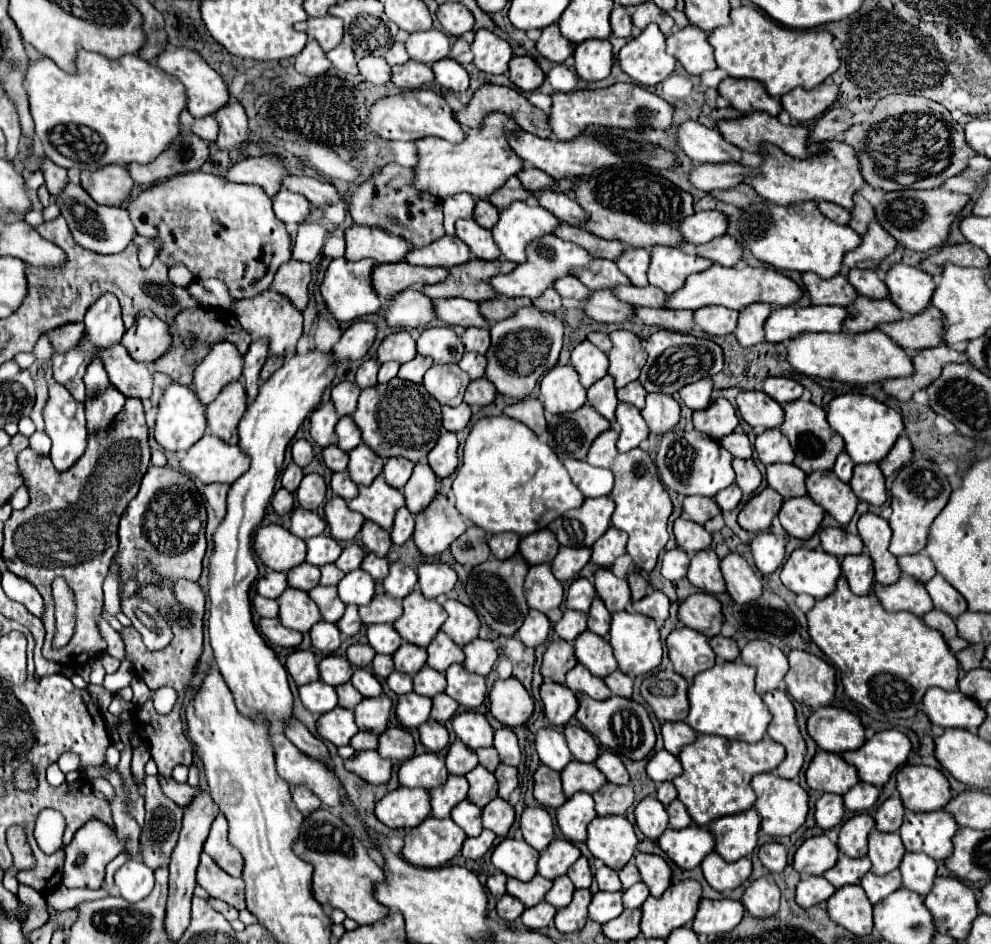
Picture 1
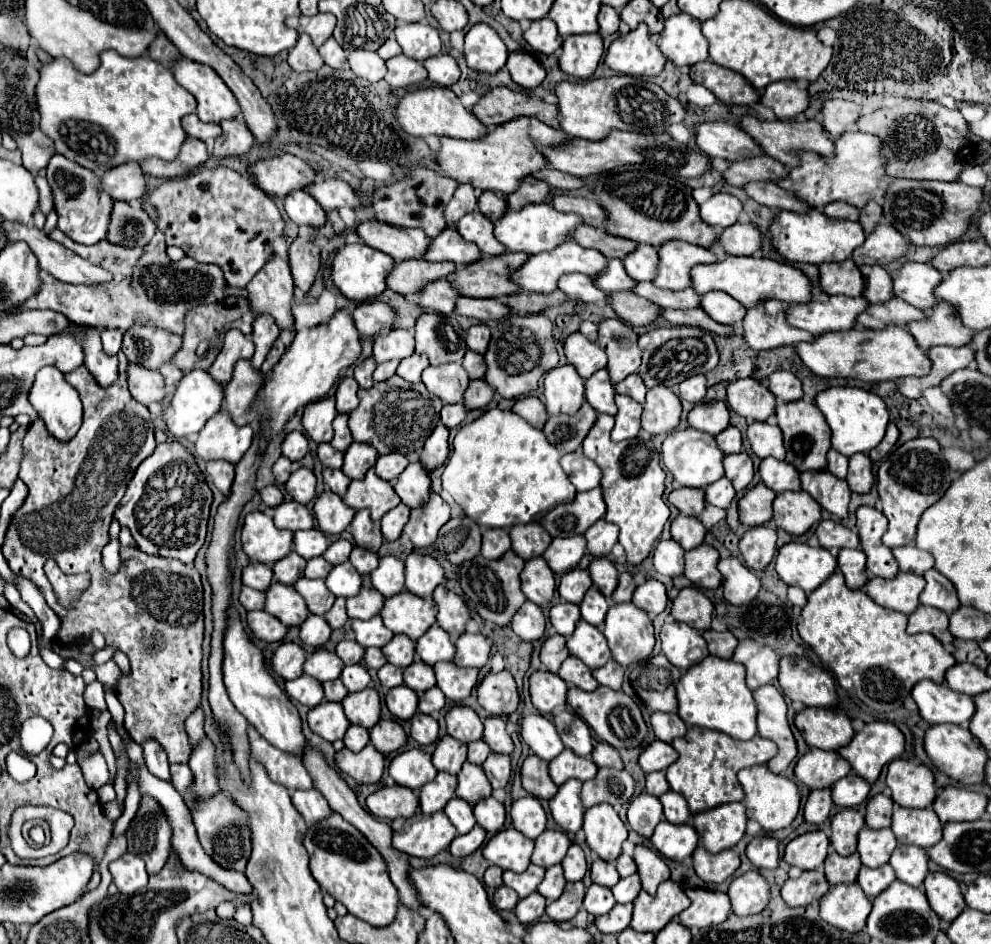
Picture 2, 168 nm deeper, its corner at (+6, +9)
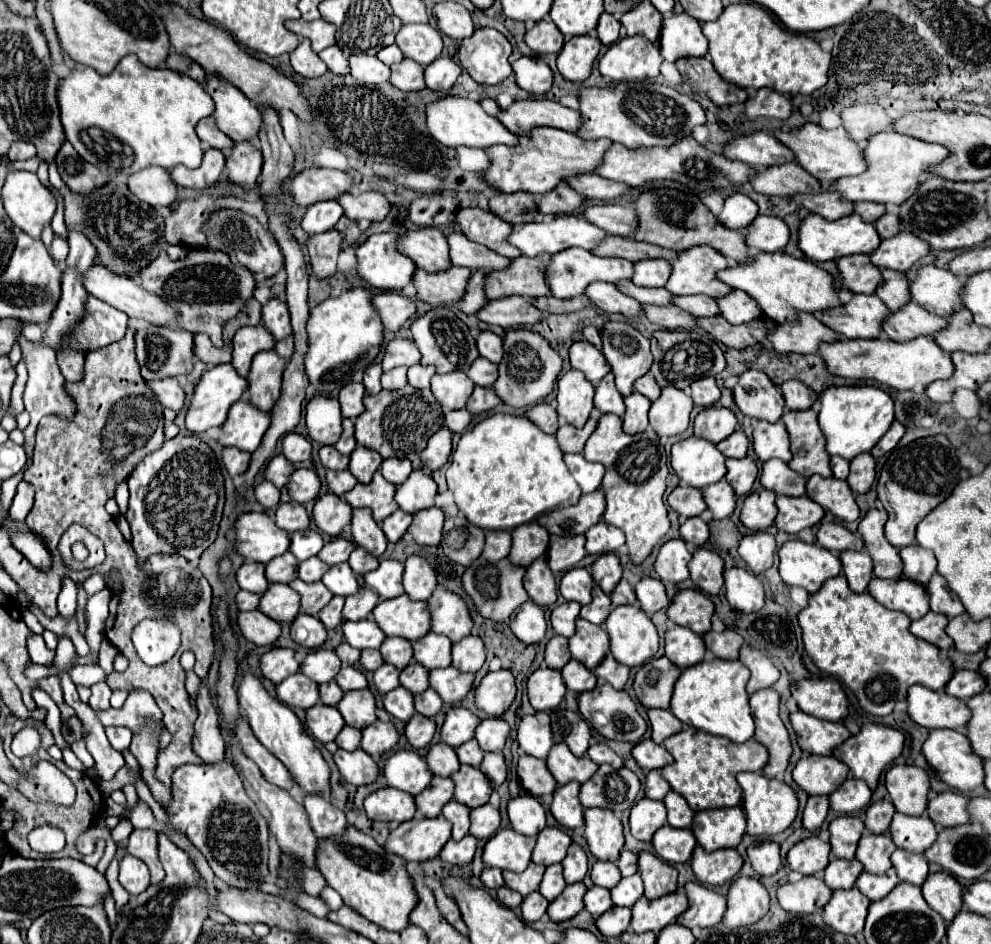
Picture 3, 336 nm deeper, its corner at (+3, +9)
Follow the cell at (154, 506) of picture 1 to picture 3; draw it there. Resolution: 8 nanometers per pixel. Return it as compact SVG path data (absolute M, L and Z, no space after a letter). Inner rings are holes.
M178 435L164 445L146 455L142 463L132 471L128 479L130 487L130 505L126 521L132 529L132 547L138 553L138 559L146 559L152 553L180 553L188 561L198 559L206 547L210 547L218 533L218 523L224 507L224 477L216 463L212 449L194 435Z

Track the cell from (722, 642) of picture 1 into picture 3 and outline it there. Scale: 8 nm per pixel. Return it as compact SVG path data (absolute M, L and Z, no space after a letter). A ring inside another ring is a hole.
M726 629L722 633L708 631L704 635L704 643L714 653L714 657L718 657L718 659L738 659L738 651L740 651L744 639L736 631Z

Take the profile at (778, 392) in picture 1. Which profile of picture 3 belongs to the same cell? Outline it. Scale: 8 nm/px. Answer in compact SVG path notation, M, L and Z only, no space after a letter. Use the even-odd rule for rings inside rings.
M784 381L780 385L782 389L782 395L784 395L784 401L786 401L786 407L790 411L798 411L798 409L810 409L812 403L816 401L816 393L808 387L808 385L802 385L802 381Z

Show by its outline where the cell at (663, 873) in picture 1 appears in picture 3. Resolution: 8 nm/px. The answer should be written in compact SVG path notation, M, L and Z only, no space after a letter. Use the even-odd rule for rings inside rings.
M642 851L638 855L638 871L644 879L644 895L648 899L656 899L676 891L678 871L670 863L662 861L658 855Z

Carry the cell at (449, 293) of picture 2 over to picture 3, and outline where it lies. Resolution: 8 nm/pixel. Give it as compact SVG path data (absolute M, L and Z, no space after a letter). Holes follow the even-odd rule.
M476 271L470 275L466 293L462 297L460 303L456 303L456 307L464 313L476 313L482 305L486 305L486 295L484 295L484 273Z

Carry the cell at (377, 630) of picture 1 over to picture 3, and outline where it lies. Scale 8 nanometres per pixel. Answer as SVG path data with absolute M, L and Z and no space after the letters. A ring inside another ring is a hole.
M368 617L362 621L344 621L342 625L346 643L350 643L356 649L380 649L382 641L386 639L386 635L382 633L382 629Z

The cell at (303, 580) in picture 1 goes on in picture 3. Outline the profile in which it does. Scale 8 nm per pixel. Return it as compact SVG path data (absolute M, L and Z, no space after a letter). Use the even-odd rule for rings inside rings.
M288 551L282 557L274 557L274 561L270 561L266 565L266 579L270 583L290 583L290 581L294 581L298 577L296 569L298 569L298 561Z

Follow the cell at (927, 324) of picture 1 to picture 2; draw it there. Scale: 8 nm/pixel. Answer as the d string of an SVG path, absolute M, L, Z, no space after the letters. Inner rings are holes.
M939 301L931 311L927 321L913 321L913 325L907 327L911 335L917 339L919 347L929 351L931 347L937 345L949 345L949 347L963 347L971 343L975 331L967 329L955 307L951 303Z

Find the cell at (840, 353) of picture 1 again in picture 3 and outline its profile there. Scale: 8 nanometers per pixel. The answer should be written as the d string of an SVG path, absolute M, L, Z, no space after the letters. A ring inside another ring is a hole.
M920 335L906 343L896 343L886 337L878 339L838 339L834 343L822 343L818 347L820 357L826 361L826 369L832 375L848 379L872 379L890 389L914 389L920 393L936 379L948 379L954 373L950 353L942 351L932 337Z

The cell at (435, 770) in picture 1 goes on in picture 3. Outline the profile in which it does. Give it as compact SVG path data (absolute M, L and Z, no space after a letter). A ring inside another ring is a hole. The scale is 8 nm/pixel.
M396 751L386 759L384 777L390 787L418 795L430 785L434 775L428 771L426 759L416 751Z

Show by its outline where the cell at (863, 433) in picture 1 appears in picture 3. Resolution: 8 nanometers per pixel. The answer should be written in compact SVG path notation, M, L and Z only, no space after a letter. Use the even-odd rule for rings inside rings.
M828 387L826 391L820 393L820 401L822 401L822 409L818 413L818 423L822 433L826 435L826 449L830 455L840 455L846 457L848 461L854 459L860 453L868 453L880 439L882 435L888 431L888 427L894 421L894 403L890 399L888 393L884 393L882 389L876 387Z

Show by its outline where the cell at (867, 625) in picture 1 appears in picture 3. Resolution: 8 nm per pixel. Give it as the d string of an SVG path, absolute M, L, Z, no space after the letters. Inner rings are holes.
M838 575L832 577L822 585L822 589L814 595L810 595L810 603L806 609L798 613L798 623L802 627L802 641L806 653L814 659L816 667L824 671L828 677L834 677L836 681L844 683L852 693L858 697L864 711L872 715L890 715L894 709L894 703L900 699L906 699L908 687L922 683L930 689L942 689L950 681L950 675L954 673L952 661L948 657L942 657L940 649L930 645L928 641L922 641L914 637L908 631L910 617L906 617L900 611L888 611L878 601L874 601L868 593L854 593L850 591L846 577Z

